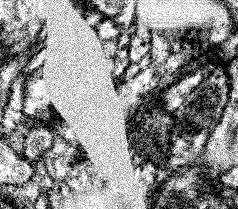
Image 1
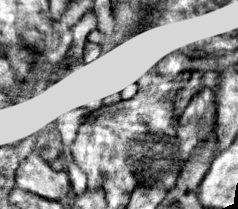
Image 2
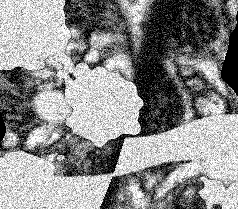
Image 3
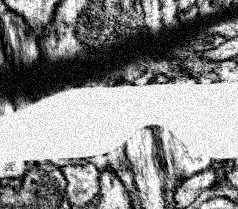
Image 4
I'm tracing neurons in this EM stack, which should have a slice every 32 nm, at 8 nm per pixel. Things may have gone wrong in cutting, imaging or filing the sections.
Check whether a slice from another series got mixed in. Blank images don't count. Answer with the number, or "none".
3

